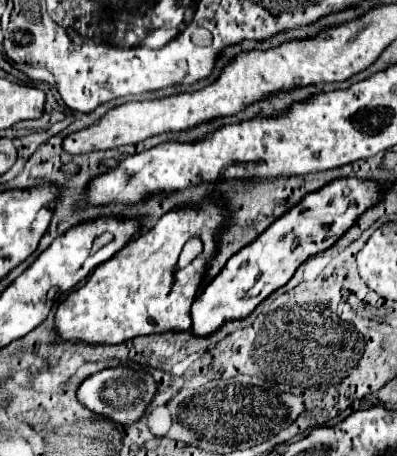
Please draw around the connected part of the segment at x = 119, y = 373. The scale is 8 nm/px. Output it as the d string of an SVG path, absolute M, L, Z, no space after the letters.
M132 366L104 368L88 376L76 390L76 398L84 408L124 426L140 422L156 394L158 394L158 382L154 380L154 376L148 370L142 370L142 368L136 370Z

